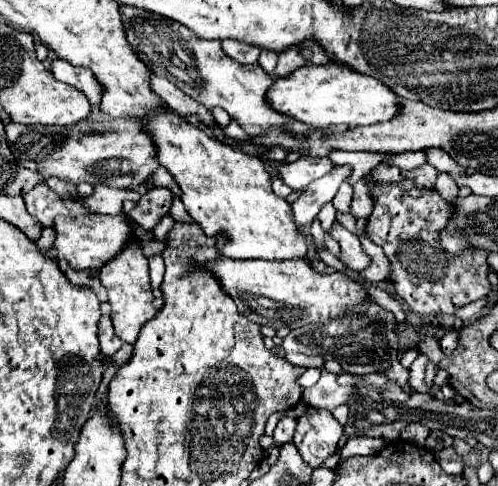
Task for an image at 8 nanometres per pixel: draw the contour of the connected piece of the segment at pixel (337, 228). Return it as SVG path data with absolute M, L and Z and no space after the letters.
M336 219L332 229L330 229L330 237L334 237L340 247L342 247L342 255L340 259L350 267L350 269L356 269L356 271L364 271L368 265L370 265L370 257L364 255L362 247L360 247L360 241L356 237L352 237L350 231L346 231L342 227L342 223Z

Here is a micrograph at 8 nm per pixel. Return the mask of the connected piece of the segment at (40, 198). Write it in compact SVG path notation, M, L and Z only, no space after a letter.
M46 183L36 185L36 189L32 189L32 193L24 197L24 201L26 201L28 213L38 217L38 221L44 227L54 227L54 219L58 215L76 217L76 215L88 213L88 209L80 199L62 199Z

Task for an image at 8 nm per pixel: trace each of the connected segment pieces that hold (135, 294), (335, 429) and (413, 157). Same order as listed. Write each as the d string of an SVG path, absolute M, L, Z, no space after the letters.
M130 245L130 249L126 253L120 253L120 257L114 257L108 265L104 265L100 269L100 281L108 289L108 303L112 305L114 333L124 343L134 345L142 325L156 315L156 307L152 305L154 295L152 295L152 287L150 287L148 259L140 255L140 245Z
M308 407L306 415L298 419L292 443L298 447L302 459L316 469L336 451L340 437L342 427L330 411Z
M408 151L408 153L398 153L398 155L394 155L394 157L392 157L390 161L386 161L386 163L396 165L396 167L400 167L400 169L416 169L418 165L426 163L426 157L424 157L422 151L416 151L416 153Z

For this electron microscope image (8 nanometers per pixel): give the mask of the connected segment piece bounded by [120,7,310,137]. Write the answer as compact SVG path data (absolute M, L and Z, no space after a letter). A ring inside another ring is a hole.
M120 7L120 15L128 43L132 45L138 59L144 61L144 65L152 73L160 75L162 69L162 73L172 79L176 87L180 87L186 95L190 95L204 107L226 109L248 135L262 135L272 127L284 127L290 133L296 133L296 137L304 137L304 133L308 133L308 125L292 121L290 117L284 117L274 109L268 109L264 91L268 91L268 87L272 85L272 77L264 73L258 63L240 65L222 51L220 41L204 41L198 37L192 39L190 29L184 29L184 25L176 25L176 21L168 21L166 17L160 17L156 13L148 13L136 7ZM192 55L196 65L192 65Z

